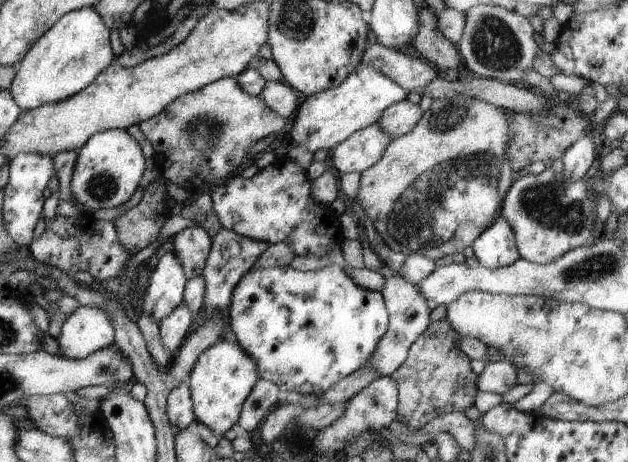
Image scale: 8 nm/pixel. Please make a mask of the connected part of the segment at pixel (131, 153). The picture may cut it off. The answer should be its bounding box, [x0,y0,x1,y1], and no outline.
[70,129,149,215]

